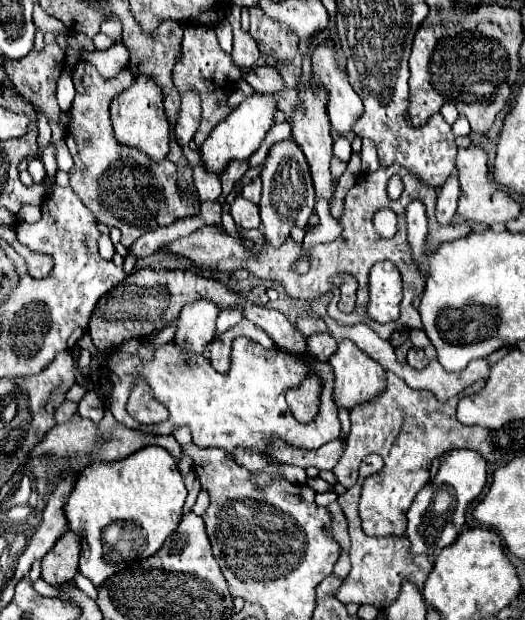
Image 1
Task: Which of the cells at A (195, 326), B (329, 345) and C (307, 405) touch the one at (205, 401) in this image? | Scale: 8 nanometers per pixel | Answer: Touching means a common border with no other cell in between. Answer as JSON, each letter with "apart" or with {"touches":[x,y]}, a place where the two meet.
{"A":{"touches":[183,352]},"B":{"touches":[319,361]},"C":{"touches":[298,387]}}

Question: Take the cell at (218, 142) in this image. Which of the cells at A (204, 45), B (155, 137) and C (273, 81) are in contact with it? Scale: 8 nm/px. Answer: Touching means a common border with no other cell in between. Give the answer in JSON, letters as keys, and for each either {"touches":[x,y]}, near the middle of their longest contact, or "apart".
{"A":{"touches":[213,128]},"B":"apart","C":{"touches":[266,93]}}

